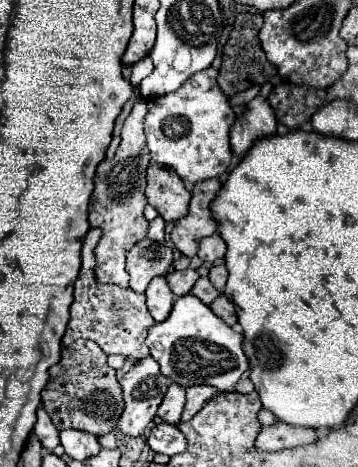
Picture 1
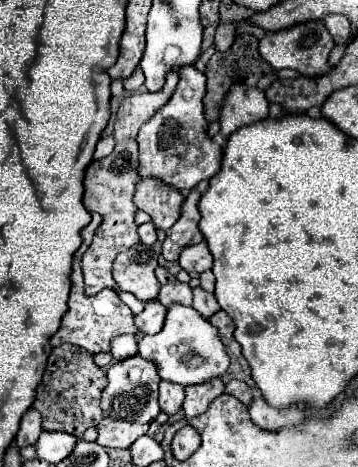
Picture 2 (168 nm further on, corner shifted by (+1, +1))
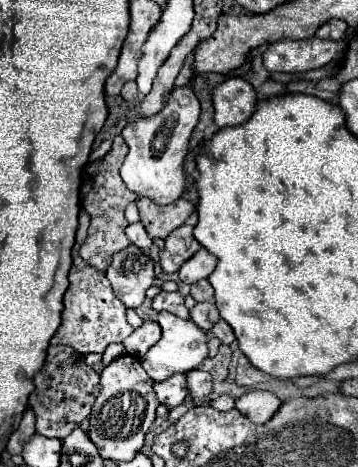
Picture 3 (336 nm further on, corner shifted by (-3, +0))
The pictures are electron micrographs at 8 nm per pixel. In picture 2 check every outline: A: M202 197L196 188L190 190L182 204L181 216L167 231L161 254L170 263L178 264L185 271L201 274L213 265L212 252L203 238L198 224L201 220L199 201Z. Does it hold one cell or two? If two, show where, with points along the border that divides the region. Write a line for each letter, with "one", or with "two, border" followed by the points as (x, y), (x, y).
A: two, border (204, 241), (185, 246), (179, 253), (178, 260)

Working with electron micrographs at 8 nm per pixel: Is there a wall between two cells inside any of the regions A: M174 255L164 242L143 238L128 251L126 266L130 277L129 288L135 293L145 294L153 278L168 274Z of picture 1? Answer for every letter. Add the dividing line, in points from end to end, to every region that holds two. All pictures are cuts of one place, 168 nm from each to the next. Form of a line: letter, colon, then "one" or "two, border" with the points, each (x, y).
A: one

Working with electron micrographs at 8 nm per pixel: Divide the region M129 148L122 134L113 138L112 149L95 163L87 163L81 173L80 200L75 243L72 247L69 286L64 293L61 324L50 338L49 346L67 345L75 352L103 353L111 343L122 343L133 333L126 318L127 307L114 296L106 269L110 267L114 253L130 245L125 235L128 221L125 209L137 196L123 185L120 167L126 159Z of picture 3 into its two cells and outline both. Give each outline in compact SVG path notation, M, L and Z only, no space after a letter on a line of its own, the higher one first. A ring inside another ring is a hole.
M122 134L113 138L112 149L109 153L95 163L87 163L81 173L80 200L81 208L85 209L90 217L86 240L80 246L79 255L89 266L95 267L100 272L106 272L110 267L111 257L114 253L122 251L130 245L125 235L128 221L125 209L129 203L137 200L137 196L123 185L120 178L120 167L126 159L129 148Z
M81 208L78 214L75 243L71 252L72 263L68 275L69 286L63 298L61 324L49 341L49 346L67 345L82 355L103 353L108 345L122 343L126 337L133 333L133 329L126 318L127 307L114 296L105 272L100 272L95 267L89 266L79 255L80 246L86 240L90 221L88 213Z

